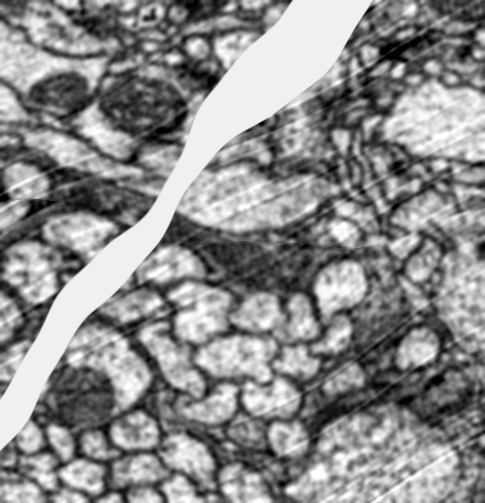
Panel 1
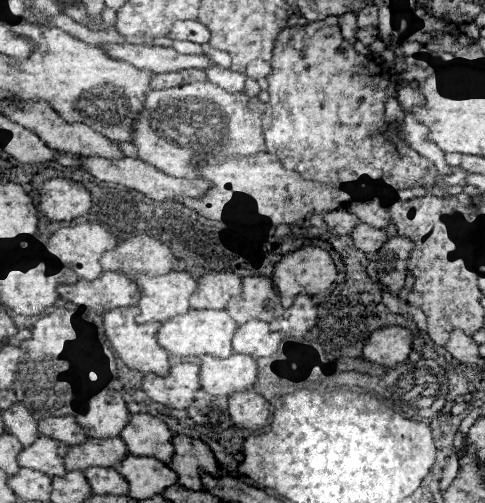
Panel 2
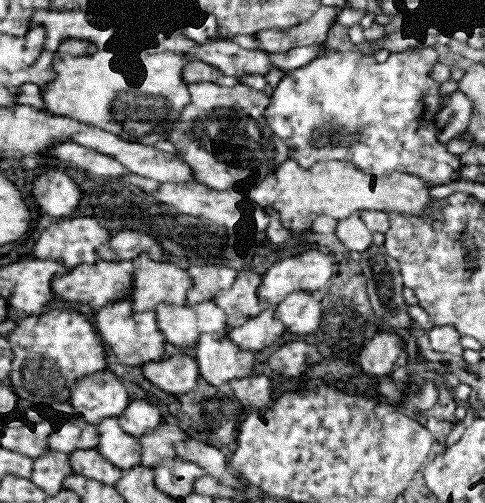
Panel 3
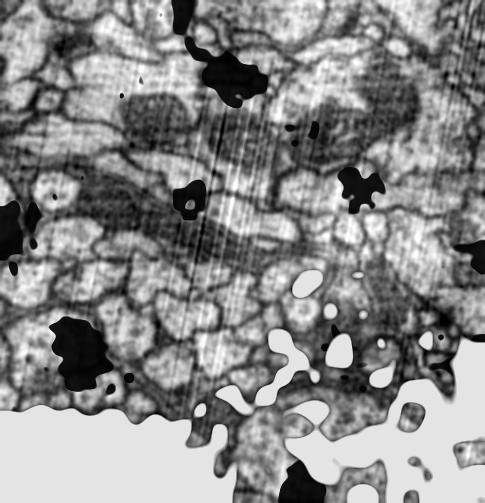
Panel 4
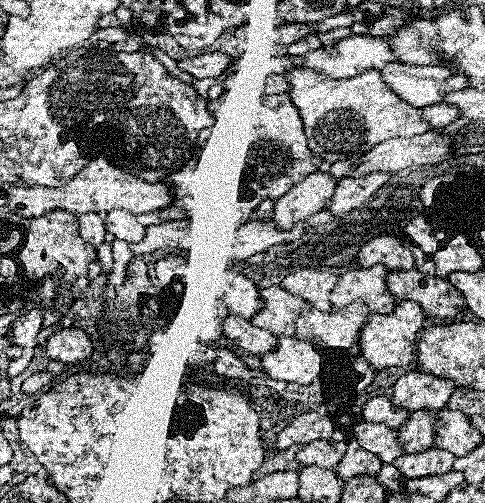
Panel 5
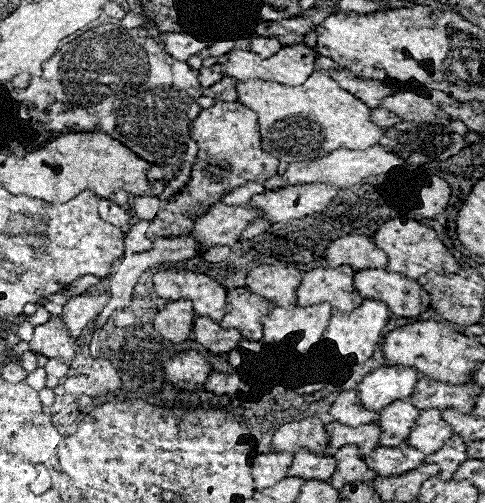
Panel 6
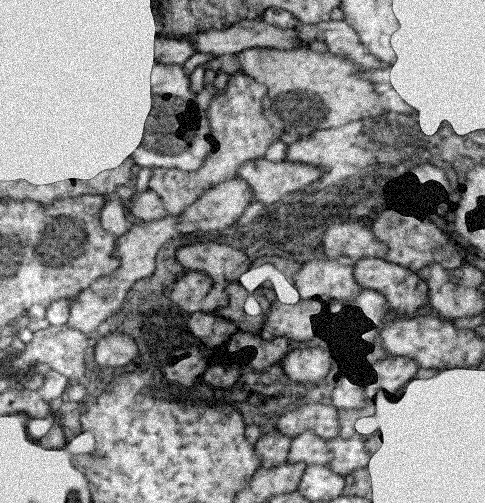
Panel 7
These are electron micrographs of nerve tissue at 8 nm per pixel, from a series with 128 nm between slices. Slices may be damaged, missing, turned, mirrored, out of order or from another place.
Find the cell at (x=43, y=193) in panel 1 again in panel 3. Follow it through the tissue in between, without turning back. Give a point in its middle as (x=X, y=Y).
(x=58, y=195)

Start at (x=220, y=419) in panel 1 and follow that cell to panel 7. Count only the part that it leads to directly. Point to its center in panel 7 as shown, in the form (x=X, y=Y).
(x=310, y=364)

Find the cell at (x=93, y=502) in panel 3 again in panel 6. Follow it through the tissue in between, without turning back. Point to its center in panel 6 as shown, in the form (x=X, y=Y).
(x=404, y=487)

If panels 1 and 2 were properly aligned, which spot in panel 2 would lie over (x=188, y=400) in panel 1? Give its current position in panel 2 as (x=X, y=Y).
(x=154, y=387)

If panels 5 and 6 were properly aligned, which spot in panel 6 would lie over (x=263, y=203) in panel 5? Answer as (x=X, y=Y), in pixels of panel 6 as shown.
(x=223, y=205)

